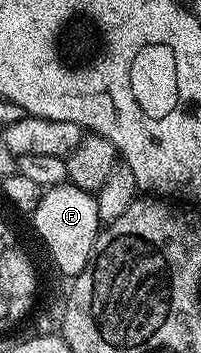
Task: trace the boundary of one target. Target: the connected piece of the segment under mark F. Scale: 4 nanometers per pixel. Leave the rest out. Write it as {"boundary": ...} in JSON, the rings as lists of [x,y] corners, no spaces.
{"boundary":[[[63,184],[49,187],[43,193],[40,204],[36,204],[32,221],[35,232],[50,249],[50,258],[58,265],[59,272],[67,276],[80,273],[88,264],[98,239],[100,221],[97,197],[91,191],[82,190],[79,186]]]}

